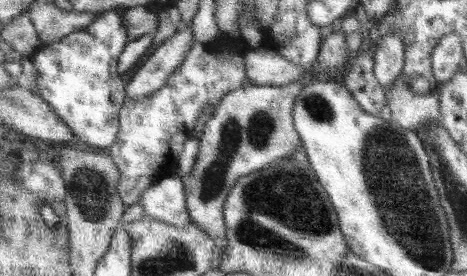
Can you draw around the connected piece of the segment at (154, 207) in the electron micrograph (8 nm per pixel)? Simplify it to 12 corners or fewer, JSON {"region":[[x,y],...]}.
{"region":[[176,175],[141,194],[144,217],[176,228],[190,221],[183,181]]}

